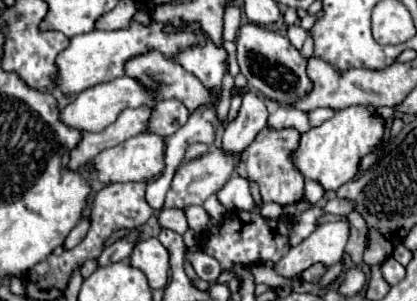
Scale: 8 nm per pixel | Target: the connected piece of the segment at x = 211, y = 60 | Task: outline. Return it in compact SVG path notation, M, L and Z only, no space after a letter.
M208 39L208 45L204 49L196 47L196 49L186 49L184 53L180 53L176 57L176 61L190 71L192 75L196 75L204 87L218 97L220 87L222 87L222 75L224 75L224 61L226 61L228 53L224 49L214 47L214 43Z

